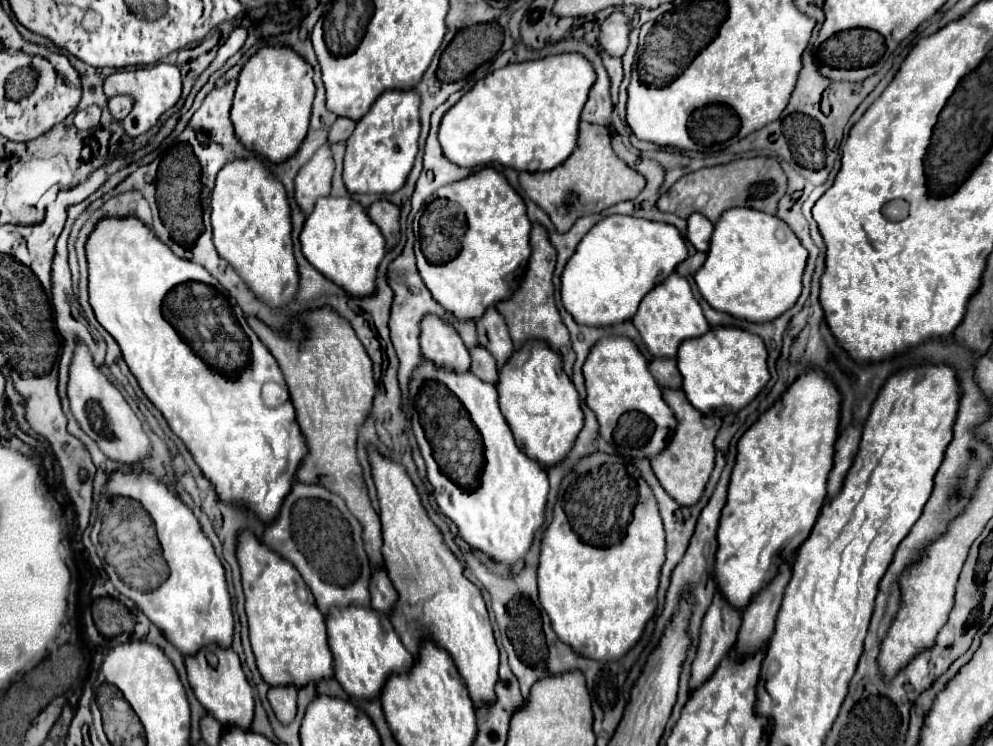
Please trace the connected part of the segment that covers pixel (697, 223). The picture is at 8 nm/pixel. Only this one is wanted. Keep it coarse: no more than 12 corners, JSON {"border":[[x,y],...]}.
{"border":[[699,213],[687,219],[687,239],[699,251],[709,249],[713,223]]}

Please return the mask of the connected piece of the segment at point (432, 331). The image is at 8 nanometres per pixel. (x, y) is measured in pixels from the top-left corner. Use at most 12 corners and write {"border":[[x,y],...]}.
{"border":[[439,317],[421,321],[421,351],[439,369],[467,373],[471,355]]}

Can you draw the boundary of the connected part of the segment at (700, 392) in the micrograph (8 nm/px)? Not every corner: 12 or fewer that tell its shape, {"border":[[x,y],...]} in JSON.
{"border":[[713,327],[677,353],[701,413],[739,413],[771,379],[761,337]]}

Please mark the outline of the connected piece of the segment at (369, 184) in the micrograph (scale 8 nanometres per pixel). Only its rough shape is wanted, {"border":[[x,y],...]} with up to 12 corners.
{"border":[[415,89],[383,93],[347,141],[343,183],[397,193],[413,169]]}

